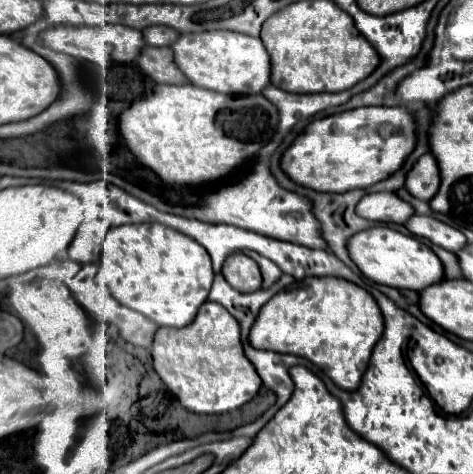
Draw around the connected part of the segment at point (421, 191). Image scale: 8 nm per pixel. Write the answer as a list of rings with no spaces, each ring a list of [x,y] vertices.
[[[424,154],[418,158],[418,162],[412,166],[412,170],[406,174],[404,188],[418,200],[430,200],[440,186],[440,172],[438,164],[432,154]]]

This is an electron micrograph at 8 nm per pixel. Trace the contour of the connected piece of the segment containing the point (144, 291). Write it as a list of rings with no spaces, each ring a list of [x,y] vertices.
[[[128,224],[110,228],[100,258],[100,274],[106,278],[108,290],[120,304],[144,314],[158,326],[172,328],[188,326],[194,320],[200,304],[208,298],[214,278],[208,252],[196,240],[182,236],[180,232],[174,232],[172,228],[162,224]]]

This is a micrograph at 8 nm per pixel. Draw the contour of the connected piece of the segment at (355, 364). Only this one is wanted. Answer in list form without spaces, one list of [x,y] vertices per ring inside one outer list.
[[[304,278],[294,288],[274,294],[256,316],[248,342],[260,350],[276,350],[318,362],[318,368],[342,390],[356,390],[374,344],[382,336],[384,320],[374,298],[344,278]]]

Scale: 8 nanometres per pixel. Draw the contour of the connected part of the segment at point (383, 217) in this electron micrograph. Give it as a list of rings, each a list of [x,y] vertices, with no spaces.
[[[374,192],[374,194],[366,194],[360,200],[360,204],[356,206],[356,214],[374,222],[404,224],[414,214],[414,210],[394,192]]]

